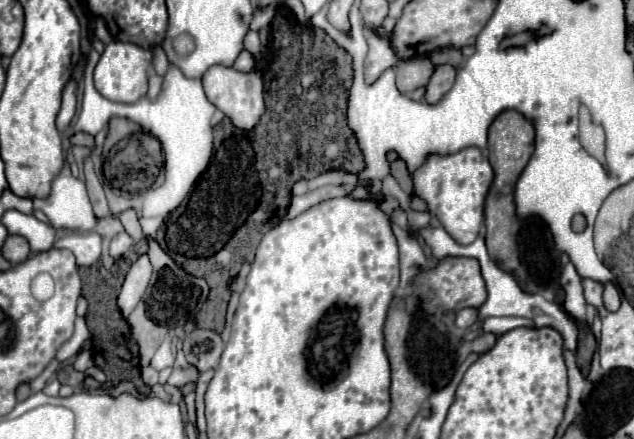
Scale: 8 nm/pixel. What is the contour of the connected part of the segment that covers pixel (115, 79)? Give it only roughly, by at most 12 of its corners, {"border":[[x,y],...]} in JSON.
{"border":[[109,42],[95,88],[111,102],[147,94],[153,52]]}

